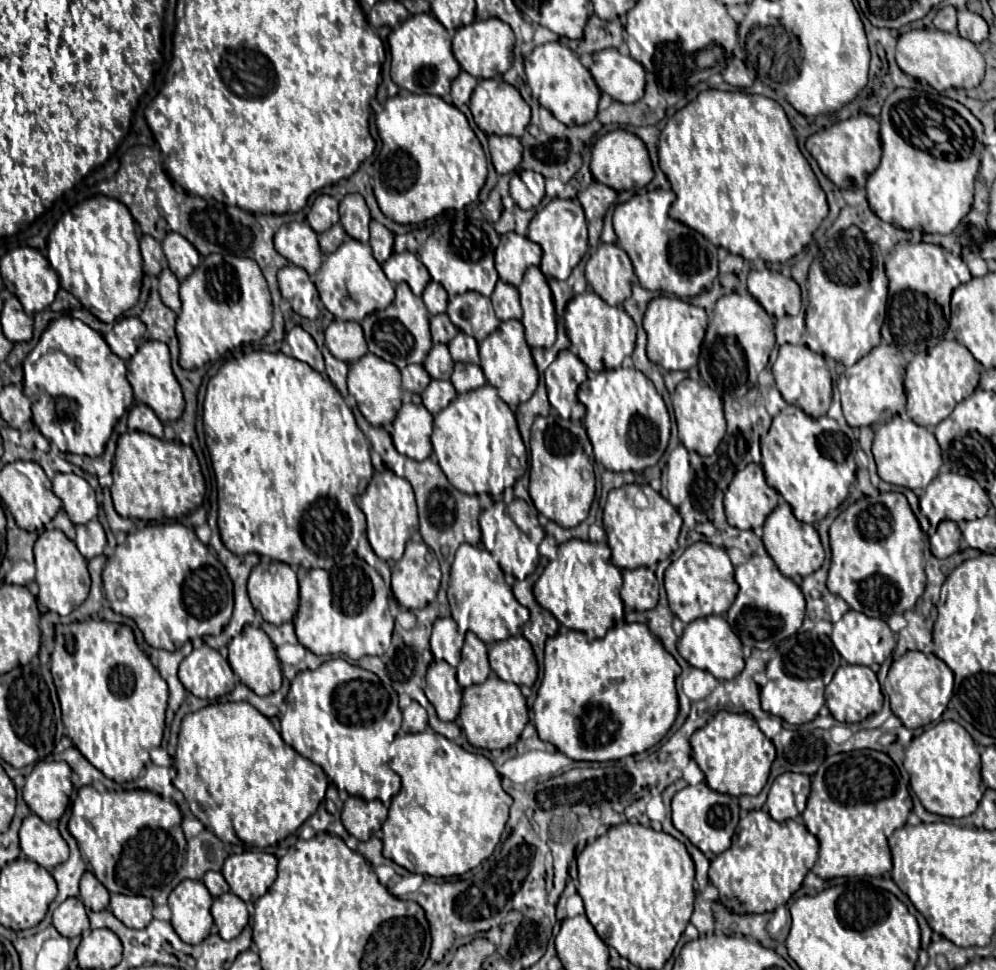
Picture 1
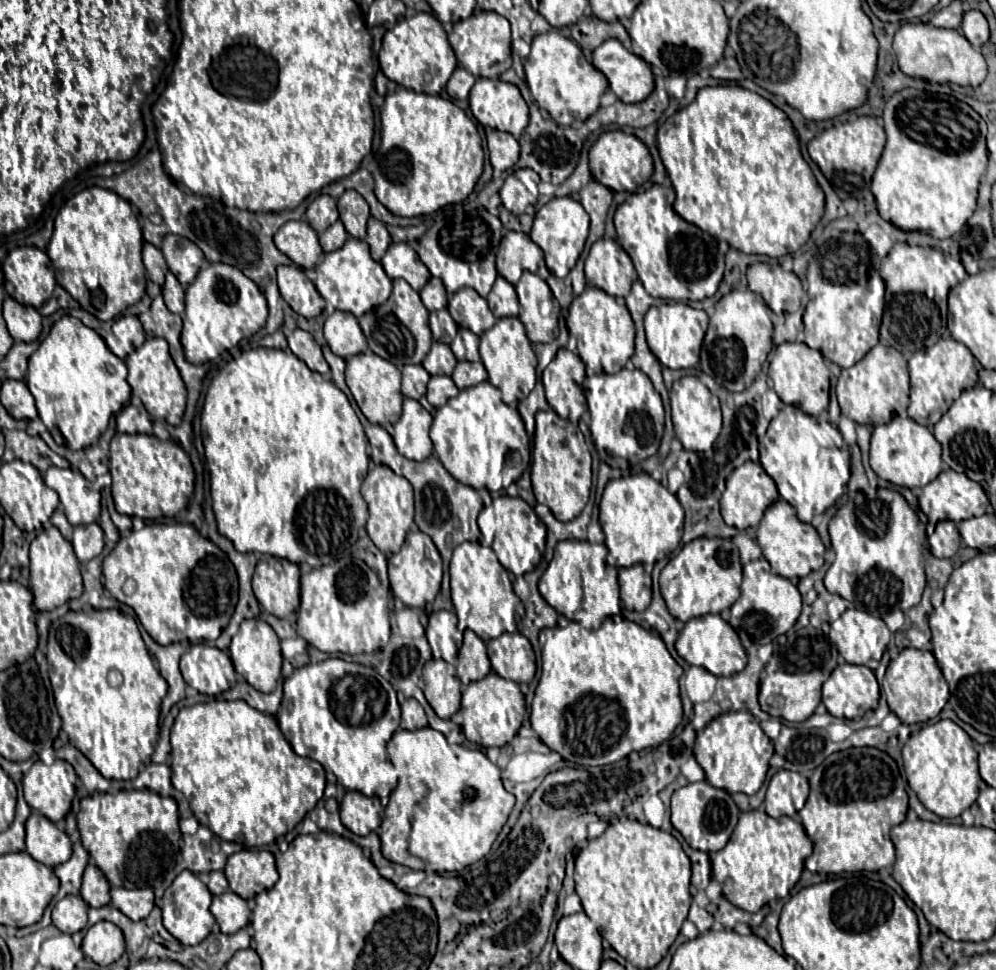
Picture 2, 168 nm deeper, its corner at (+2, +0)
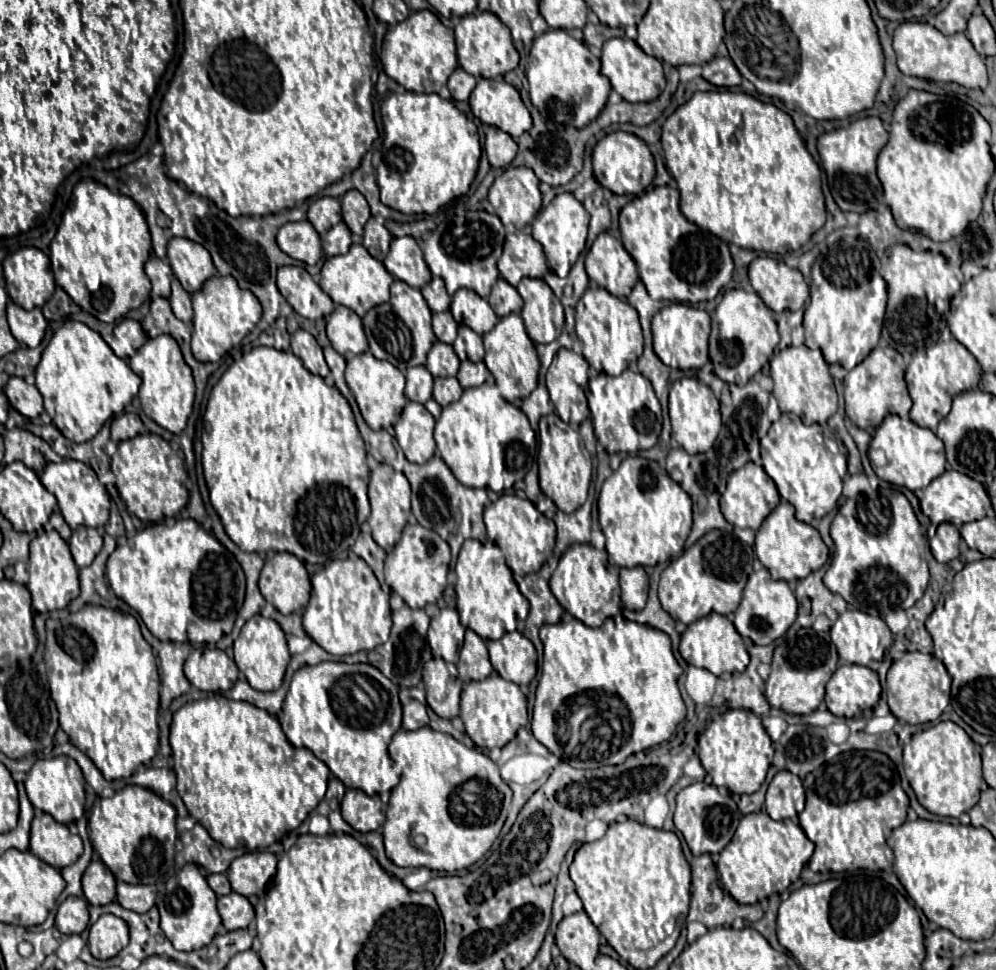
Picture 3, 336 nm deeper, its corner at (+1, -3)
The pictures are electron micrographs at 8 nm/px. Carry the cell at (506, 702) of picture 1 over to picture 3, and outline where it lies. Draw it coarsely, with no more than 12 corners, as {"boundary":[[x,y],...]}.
{"boundary":[[492,672],[462,688],[460,718],[478,748],[528,724],[526,698]]}

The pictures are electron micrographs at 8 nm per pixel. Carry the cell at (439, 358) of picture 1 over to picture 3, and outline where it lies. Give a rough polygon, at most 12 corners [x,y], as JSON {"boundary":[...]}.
{"boundary":[[436,342],[426,368],[432,376],[456,376],[460,360],[450,344]]}

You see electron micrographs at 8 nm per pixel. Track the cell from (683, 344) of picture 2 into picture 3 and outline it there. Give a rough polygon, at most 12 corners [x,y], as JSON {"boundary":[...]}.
{"boundary":[[680,302],[652,318],[666,366],[708,362],[710,316]]}

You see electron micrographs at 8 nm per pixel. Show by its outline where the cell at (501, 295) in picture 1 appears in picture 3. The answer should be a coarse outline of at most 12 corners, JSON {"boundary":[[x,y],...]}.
{"boundary":[[500,278],[488,304],[502,318],[520,314],[518,290]]}

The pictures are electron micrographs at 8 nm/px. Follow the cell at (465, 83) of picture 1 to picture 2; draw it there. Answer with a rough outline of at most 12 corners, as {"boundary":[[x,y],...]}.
{"boundary":[[457,67],[447,81],[453,99],[467,99],[475,77]]}

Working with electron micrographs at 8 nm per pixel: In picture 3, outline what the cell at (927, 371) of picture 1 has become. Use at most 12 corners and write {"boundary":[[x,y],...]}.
{"boundary":[[958,344],[912,356],[910,418],[936,430],[958,392],[980,382],[980,364]]}

